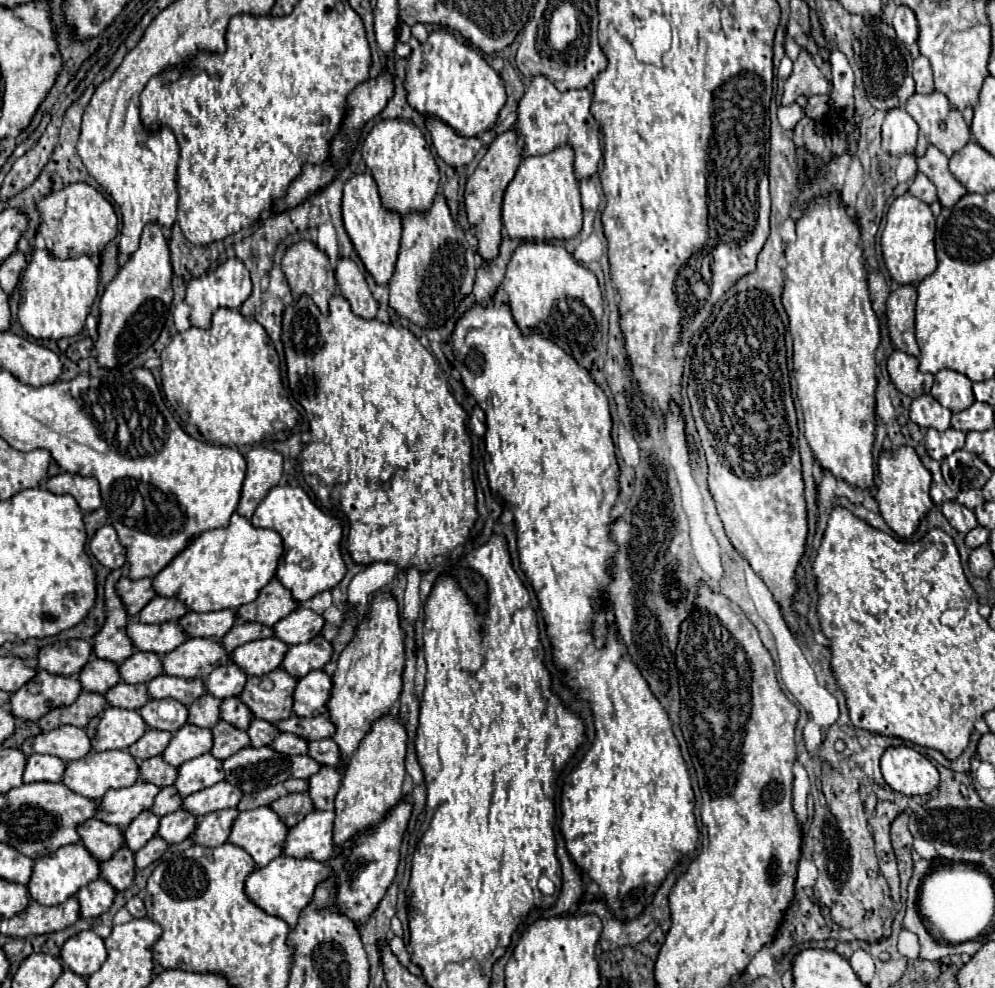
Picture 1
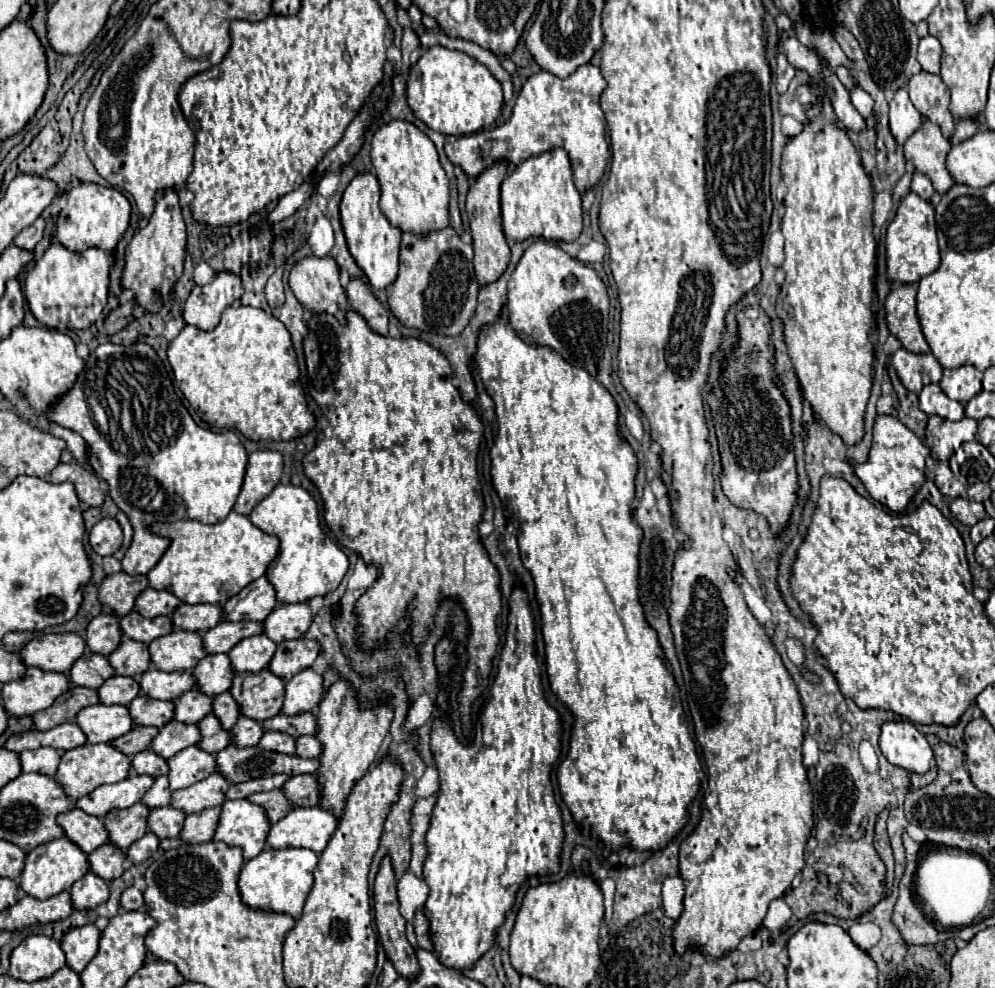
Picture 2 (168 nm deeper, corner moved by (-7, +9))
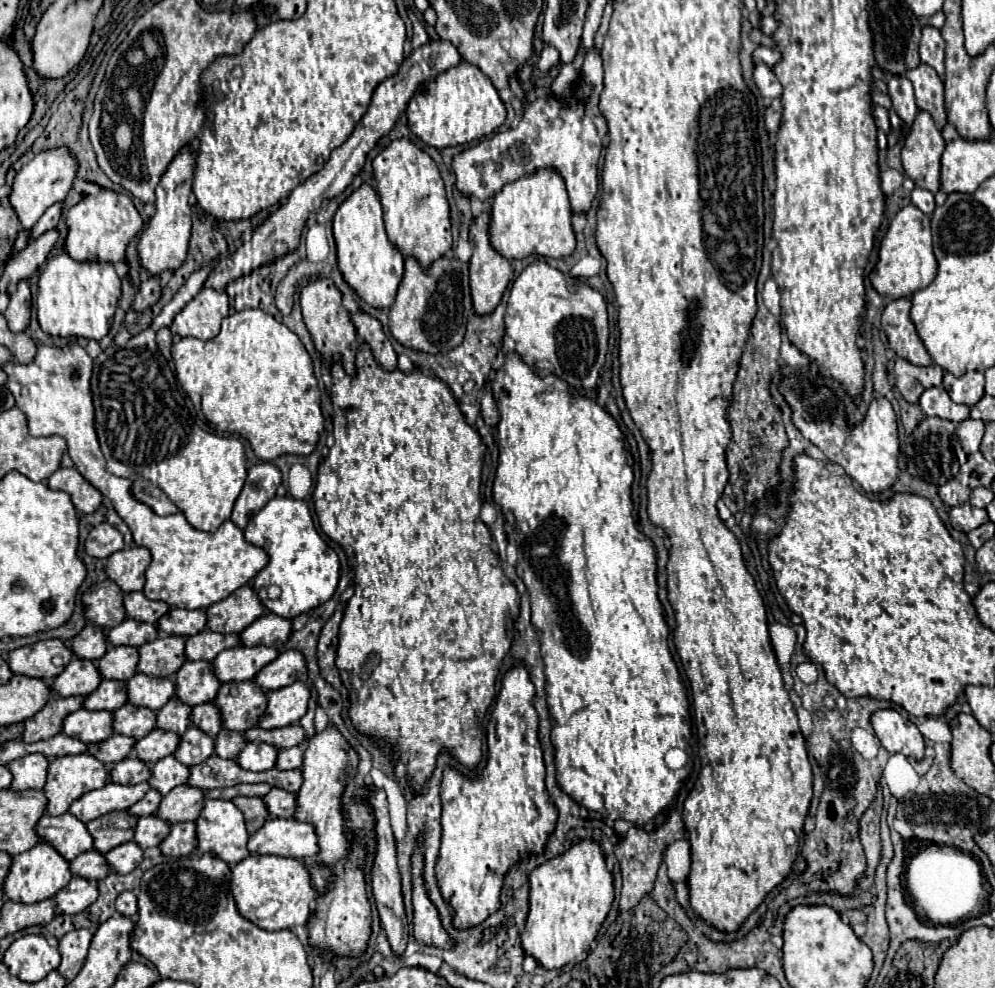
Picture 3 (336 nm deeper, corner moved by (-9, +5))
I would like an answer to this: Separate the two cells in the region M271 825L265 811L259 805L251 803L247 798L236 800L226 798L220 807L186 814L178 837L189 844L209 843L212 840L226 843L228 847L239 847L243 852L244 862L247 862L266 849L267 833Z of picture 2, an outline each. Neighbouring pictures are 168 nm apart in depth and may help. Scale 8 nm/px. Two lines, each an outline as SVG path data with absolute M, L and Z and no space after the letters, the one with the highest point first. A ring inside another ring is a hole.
M226 798L220 806L219 821L212 841L241 848L243 860L247 862L266 849L267 833L271 825L259 805L251 803L247 798Z
M220 807L203 809L199 813L186 814L180 839L189 844L209 843L213 840L219 821Z

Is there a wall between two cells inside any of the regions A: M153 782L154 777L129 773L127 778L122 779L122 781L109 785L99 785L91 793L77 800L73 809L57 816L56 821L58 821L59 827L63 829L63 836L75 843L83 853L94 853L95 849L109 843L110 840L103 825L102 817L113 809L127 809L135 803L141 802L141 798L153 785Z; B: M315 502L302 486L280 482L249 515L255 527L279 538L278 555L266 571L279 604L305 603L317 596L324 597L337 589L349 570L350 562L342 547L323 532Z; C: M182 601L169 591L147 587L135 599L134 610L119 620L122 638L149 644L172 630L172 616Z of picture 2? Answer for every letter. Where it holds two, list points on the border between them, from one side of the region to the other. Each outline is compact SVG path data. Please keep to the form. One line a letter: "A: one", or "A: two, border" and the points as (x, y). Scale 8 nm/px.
A: two, border (74, 805), (89, 814), (101, 818)
B: one
C: two, border (134, 610), (149, 618), (159, 615), (169, 616)

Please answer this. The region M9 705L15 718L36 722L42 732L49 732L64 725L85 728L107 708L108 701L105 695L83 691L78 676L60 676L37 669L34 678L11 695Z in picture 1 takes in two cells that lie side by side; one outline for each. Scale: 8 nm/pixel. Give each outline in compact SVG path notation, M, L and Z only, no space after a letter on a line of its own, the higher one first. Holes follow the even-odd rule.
M37 669L34 678L11 695L9 705L15 718L38 723L50 710L73 704L81 692L78 676L60 676Z
M83 691L70 706L54 708L38 720L42 732L55 730L59 726L71 725L85 728L92 718L100 715L108 706L105 695Z

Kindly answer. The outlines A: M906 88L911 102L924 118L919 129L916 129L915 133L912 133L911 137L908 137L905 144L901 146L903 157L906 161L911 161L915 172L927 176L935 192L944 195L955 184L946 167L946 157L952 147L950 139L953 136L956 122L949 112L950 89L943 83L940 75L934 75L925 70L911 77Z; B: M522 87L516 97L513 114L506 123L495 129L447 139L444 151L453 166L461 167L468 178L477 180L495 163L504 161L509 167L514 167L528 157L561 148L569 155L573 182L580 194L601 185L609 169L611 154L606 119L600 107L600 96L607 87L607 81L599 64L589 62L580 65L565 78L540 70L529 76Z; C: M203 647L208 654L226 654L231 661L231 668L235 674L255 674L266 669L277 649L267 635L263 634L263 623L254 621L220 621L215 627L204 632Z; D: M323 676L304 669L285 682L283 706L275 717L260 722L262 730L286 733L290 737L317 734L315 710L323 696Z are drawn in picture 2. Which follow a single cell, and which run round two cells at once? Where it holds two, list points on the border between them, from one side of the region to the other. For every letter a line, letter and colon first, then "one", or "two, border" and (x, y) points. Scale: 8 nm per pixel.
A: two, border (924, 118), (932, 120), (939, 127), (940, 132), (949, 140)
B: one
C: two, border (262, 633), (252, 634), (243, 638), (226, 654)
D: two, border (314, 712), (300, 712), (294, 715), (280, 714)

